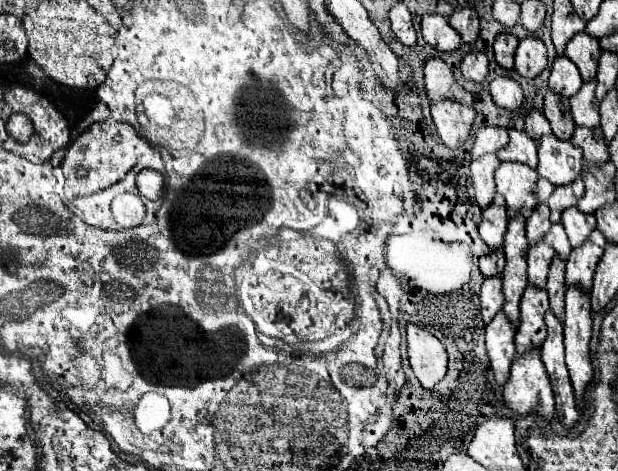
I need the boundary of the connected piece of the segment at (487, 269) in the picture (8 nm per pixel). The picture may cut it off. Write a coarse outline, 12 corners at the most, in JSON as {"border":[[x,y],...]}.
{"border":[[503,250],[479,260],[483,278],[499,276],[505,268]]}

